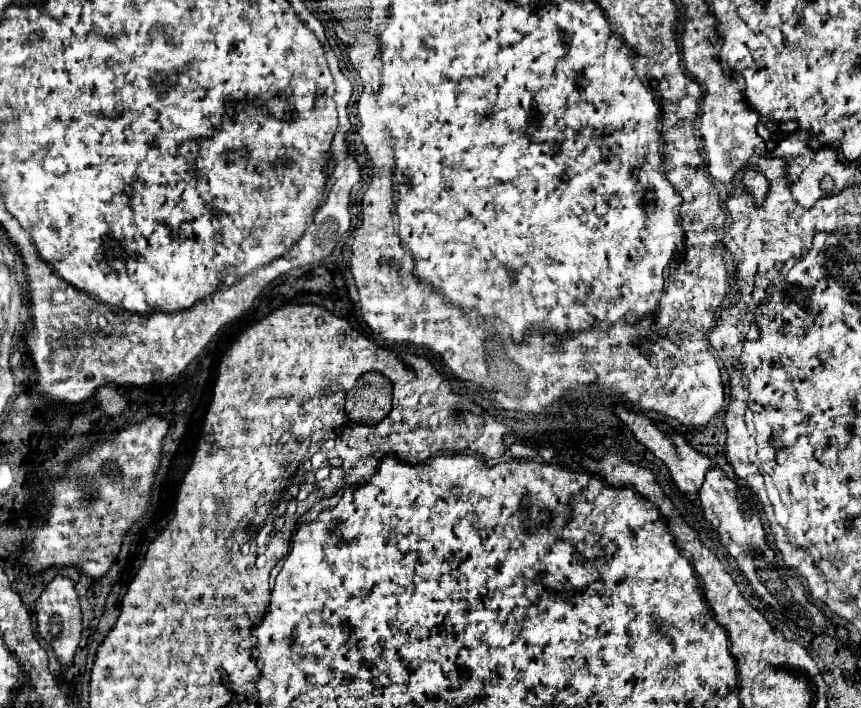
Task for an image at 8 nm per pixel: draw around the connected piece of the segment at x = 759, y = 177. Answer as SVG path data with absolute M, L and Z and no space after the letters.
M746 167L746 169L748 171L742 173L742 187L748 189L748 193L752 195L754 203L760 206L765 200L768 189L770 189L770 183L760 171L754 171L750 167Z

